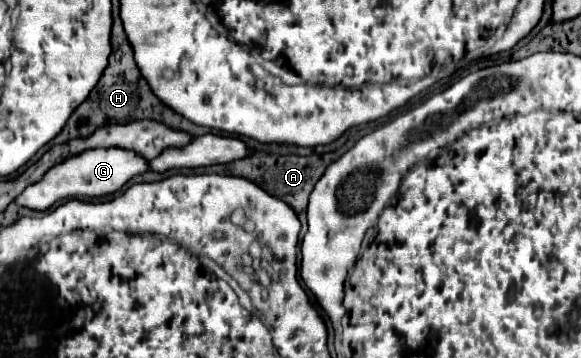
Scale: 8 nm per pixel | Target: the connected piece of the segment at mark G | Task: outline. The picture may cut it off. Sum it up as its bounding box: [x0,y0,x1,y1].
[18,148,146,210]

